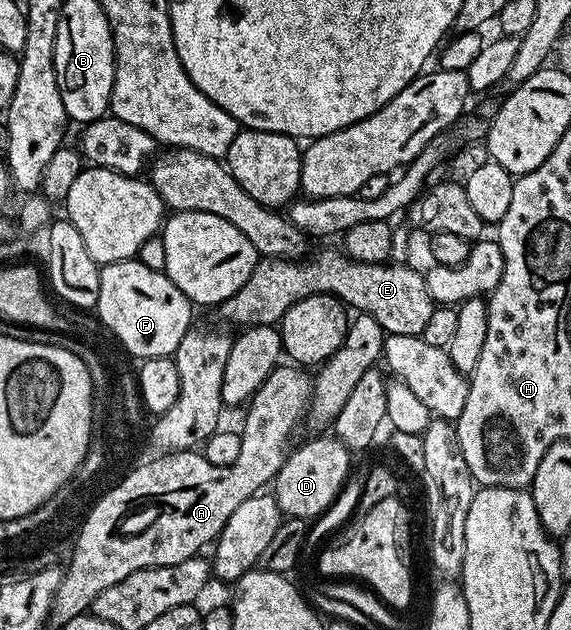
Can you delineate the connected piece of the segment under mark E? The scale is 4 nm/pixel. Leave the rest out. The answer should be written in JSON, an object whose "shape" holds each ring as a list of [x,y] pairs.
{"shape":[[[334,248],[312,256],[301,260],[259,259],[248,282],[232,298],[217,305],[216,312],[230,324],[242,324],[238,326],[274,326],[296,302],[315,294],[329,294],[351,309],[372,314],[392,336],[421,336],[424,326],[428,326],[428,318],[432,318],[436,305],[428,294],[425,275],[409,268],[409,263],[369,264],[351,260],[345,251],[338,249],[337,252]]]}

